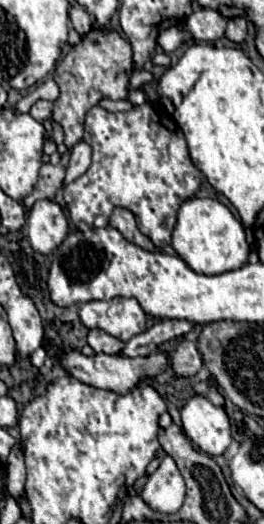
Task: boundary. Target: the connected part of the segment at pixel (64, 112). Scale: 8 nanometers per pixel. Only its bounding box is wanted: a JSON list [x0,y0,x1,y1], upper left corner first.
[53,29,133,149]

